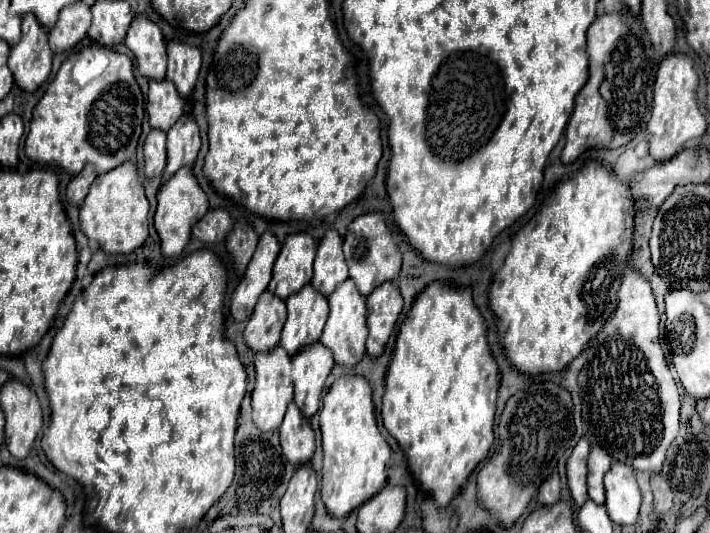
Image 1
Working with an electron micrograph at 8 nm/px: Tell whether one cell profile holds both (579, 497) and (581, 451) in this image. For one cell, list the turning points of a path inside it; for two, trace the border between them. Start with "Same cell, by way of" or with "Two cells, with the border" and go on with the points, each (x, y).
Same cell, by way of (574, 474)

